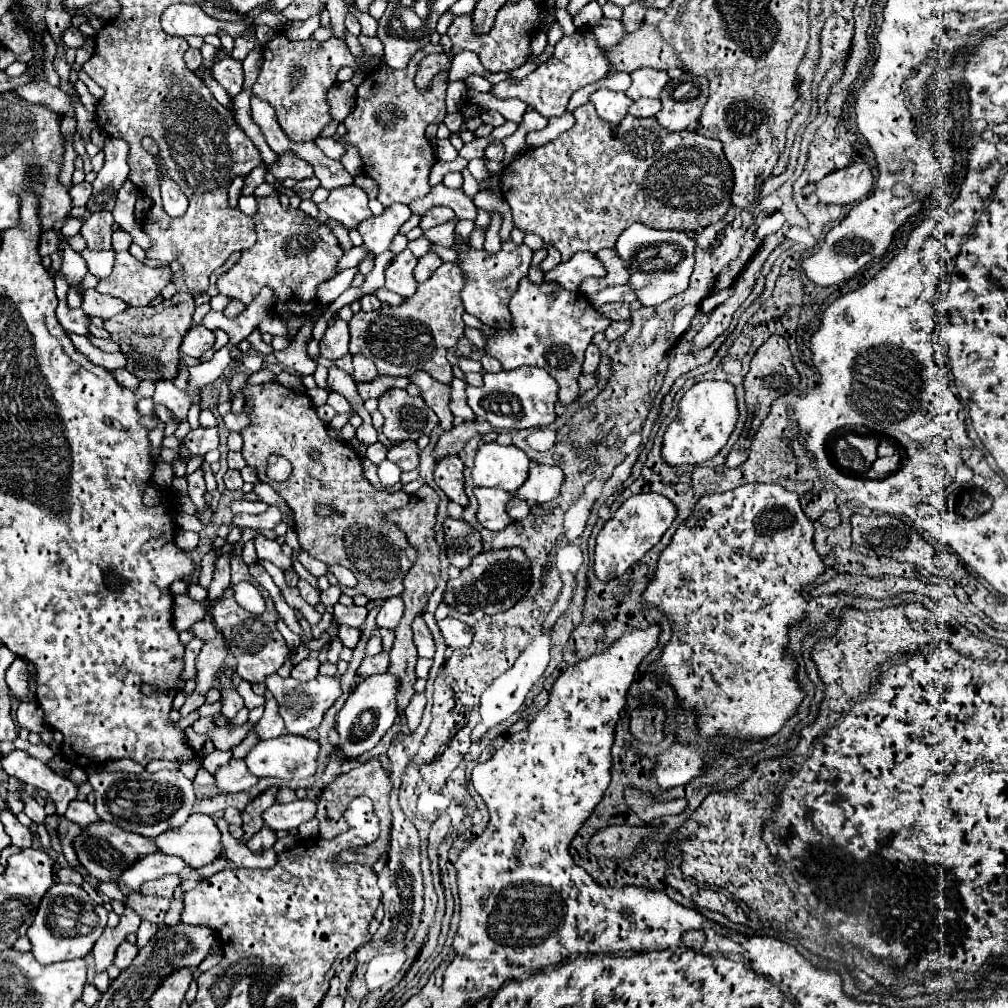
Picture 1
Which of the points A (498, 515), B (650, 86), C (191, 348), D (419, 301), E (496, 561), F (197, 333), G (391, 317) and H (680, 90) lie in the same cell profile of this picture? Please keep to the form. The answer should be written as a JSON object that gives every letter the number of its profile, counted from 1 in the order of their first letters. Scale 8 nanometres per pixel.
{"A":1,"B":2,"C":3,"D":4,"E":5,"F":3,"G":4,"H":6}

